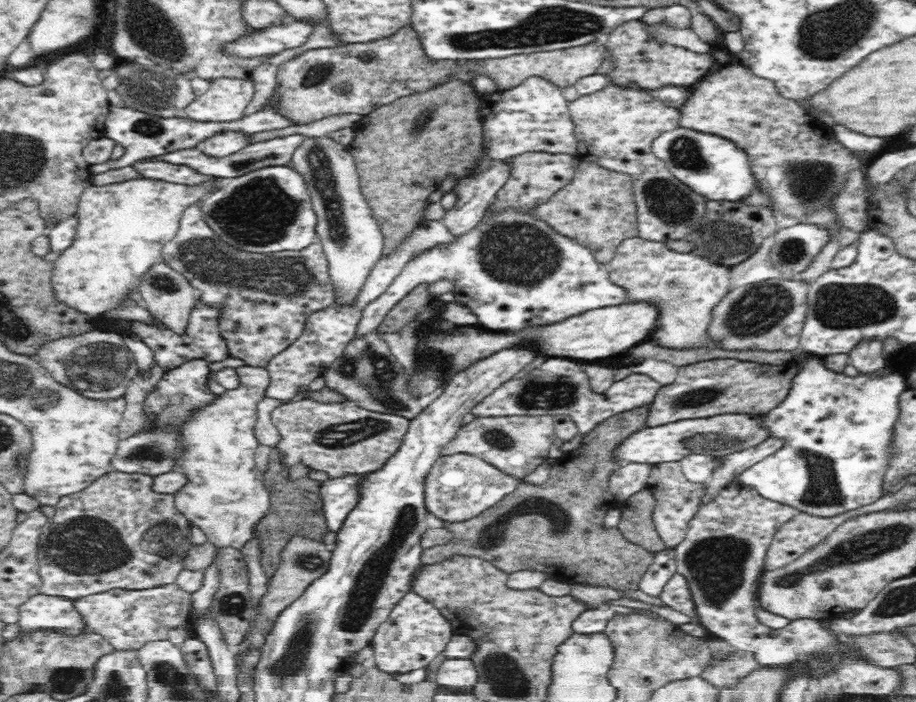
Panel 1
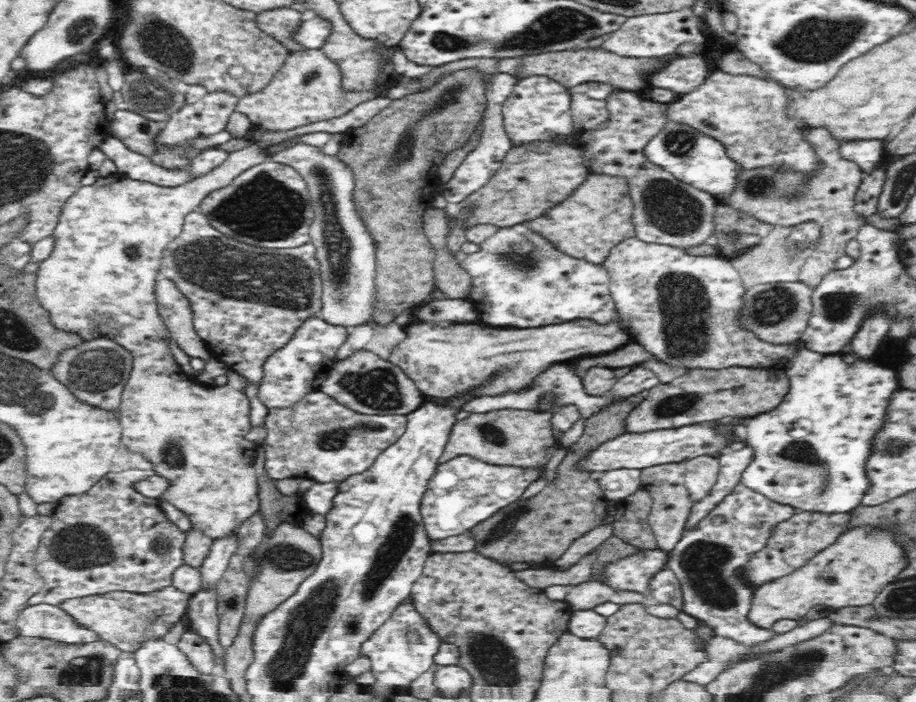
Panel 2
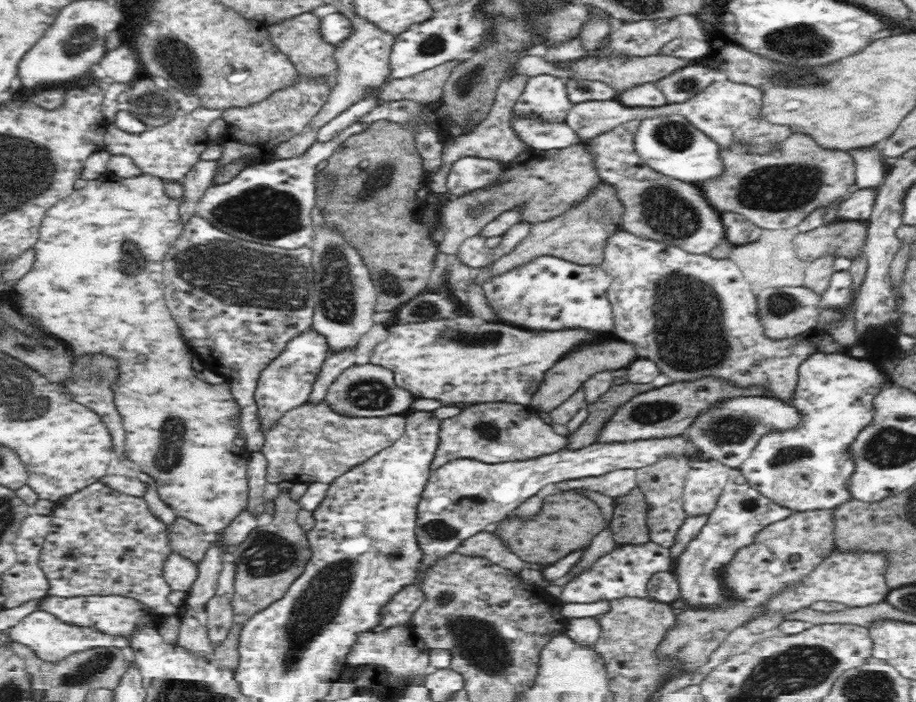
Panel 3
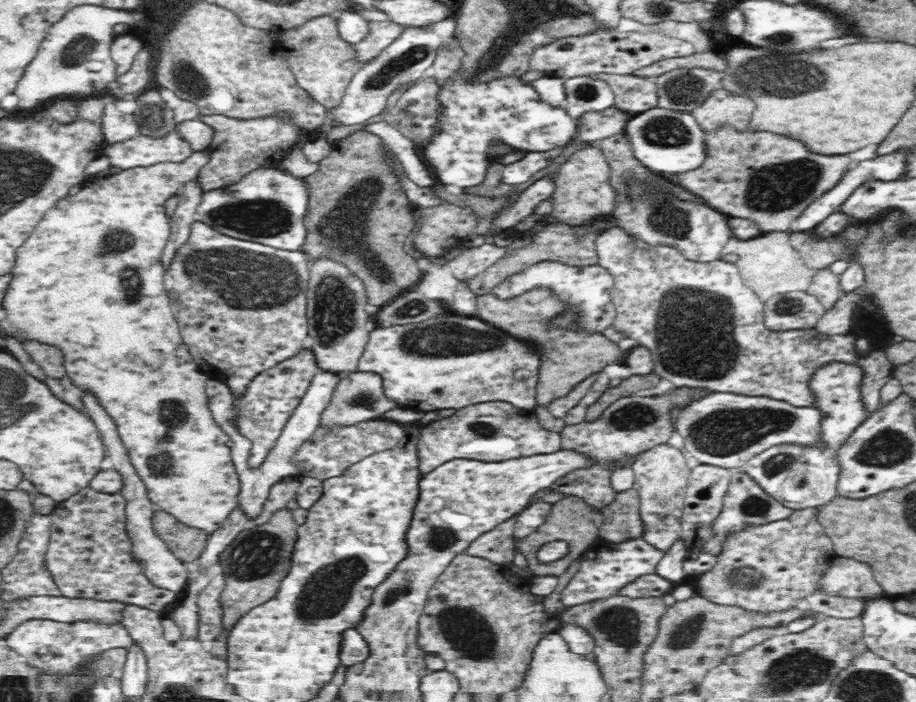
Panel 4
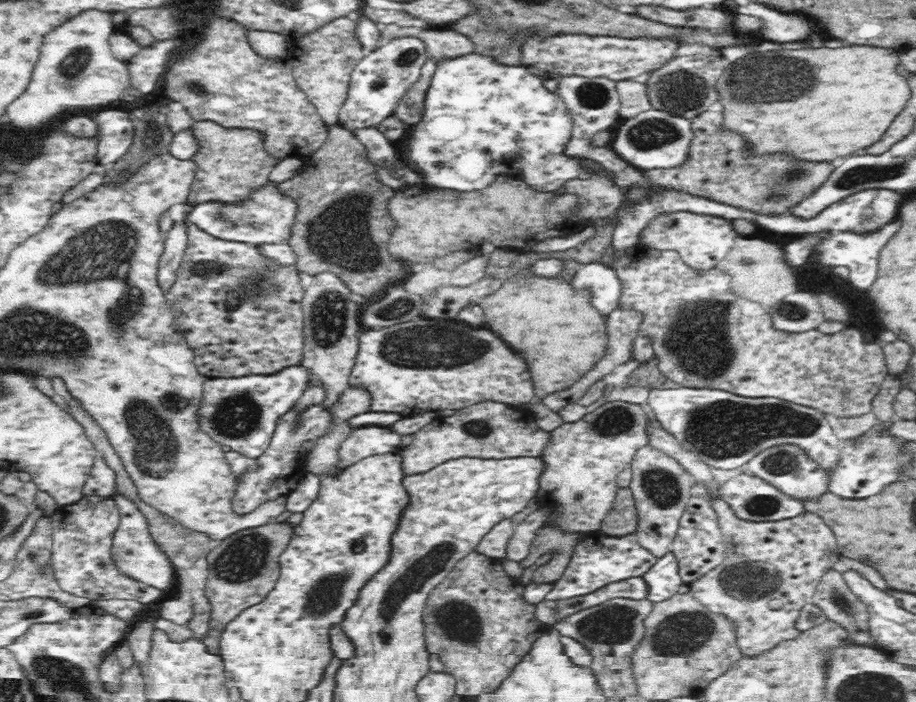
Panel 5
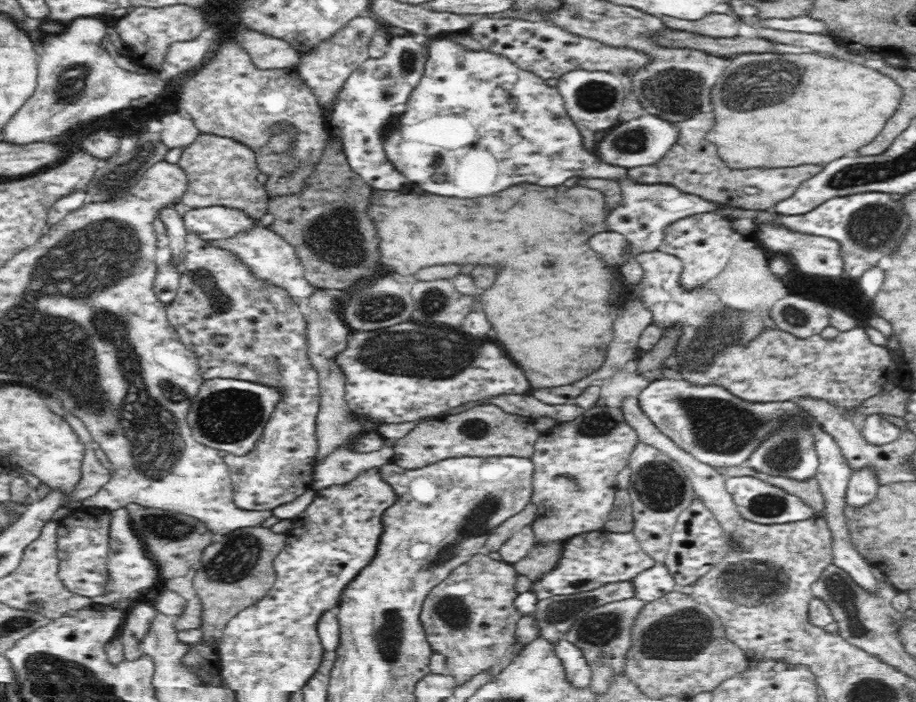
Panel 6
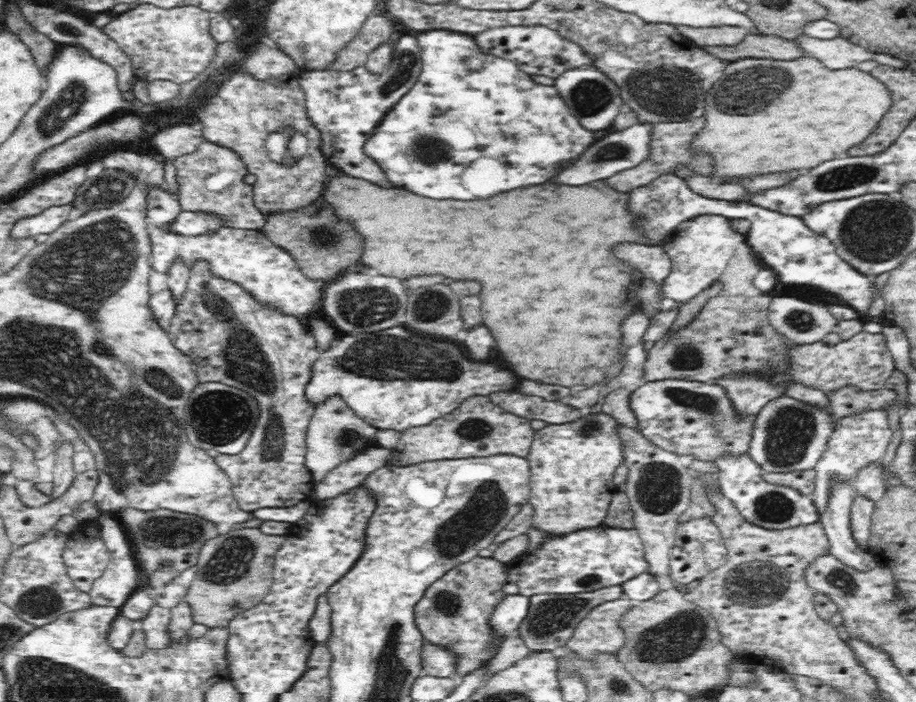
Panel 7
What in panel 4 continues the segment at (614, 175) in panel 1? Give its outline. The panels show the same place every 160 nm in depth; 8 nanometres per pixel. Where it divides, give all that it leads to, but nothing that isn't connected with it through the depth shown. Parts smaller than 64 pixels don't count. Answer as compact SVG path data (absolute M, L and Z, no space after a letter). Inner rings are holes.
M544 223L532 232L533 240L527 246L516 248L510 256L504 256L493 266L490 266L482 274L472 278L468 284L470 294L485 296L492 293L494 288L498 287L507 280L507 276L512 273L522 272L524 268L530 267L530 264L536 264L542 260L554 260L570 267L590 267L598 265L598 256L595 249L595 240L598 233L589 232L583 236L578 236L574 227L564 223Z

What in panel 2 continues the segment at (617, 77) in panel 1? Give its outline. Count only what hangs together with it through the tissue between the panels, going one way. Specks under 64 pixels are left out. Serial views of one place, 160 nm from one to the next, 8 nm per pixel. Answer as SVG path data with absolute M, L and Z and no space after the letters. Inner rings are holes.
M702 54L670 55L670 62L666 66L648 74L648 82L656 88L668 88L678 94L688 94L696 86L700 86L708 74L708 62Z

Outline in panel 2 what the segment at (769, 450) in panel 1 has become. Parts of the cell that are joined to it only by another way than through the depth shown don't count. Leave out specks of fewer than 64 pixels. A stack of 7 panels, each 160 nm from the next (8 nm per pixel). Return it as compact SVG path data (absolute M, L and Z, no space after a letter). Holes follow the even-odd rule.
M746 444L740 449L725 451L717 457L720 468L716 484L704 498L700 498L692 505L686 529L694 528L706 514L714 510L714 507L734 490L734 487L741 482L742 473L751 463L753 456L754 451Z

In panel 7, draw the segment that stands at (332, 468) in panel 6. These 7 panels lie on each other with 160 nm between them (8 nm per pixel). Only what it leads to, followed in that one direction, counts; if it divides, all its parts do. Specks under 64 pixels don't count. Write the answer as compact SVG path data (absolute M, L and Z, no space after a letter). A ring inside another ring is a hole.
M371 446L360 456L354 456L348 462L338 464L333 471L330 471L324 480L313 484L311 494L314 500L330 500L350 492L361 486L362 481L371 472L378 468L386 467L391 459L390 450Z

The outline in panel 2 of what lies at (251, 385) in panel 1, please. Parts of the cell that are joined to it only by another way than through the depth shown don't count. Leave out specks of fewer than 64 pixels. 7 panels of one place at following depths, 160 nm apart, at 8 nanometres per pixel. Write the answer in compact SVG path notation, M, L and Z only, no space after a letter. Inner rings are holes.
M251 144L241 150L229 152L228 158L220 165L214 168L213 171L208 172L206 175L202 175L181 184L177 187L162 187L157 184L152 184L150 181L132 180L128 177L123 177L117 182L112 184L92 184L82 185L62 207L62 212L59 215L58 224L55 225L53 235L55 236L54 252L47 257L46 260L40 264L40 269L37 271L38 276L35 278L35 297L40 305L42 305L51 317L51 324L55 328L61 331L67 332L80 332L80 334L90 334L92 332L92 324L98 324L98 320L102 318L102 322L112 322L118 324L118 344L121 344L130 350L128 354L134 354L134 378L130 378L126 382L126 388L122 392L121 404L120 404L120 426L122 427L122 434L120 436L121 444L124 444L132 452L140 452L153 464L153 470L158 476L163 476L164 479L171 481L170 486L164 492L162 498L173 504L178 510L182 510L186 516L191 520L194 527L202 531L205 536L208 536L212 540L222 540L223 537L231 537L235 534L236 529L248 518L254 516L259 512L260 499L258 498L258 475L261 473L253 467L253 459L250 453L255 449L255 443L246 439L246 434L252 428L250 420L250 400L247 399L246 392L244 392L245 381L243 375L239 372L228 370L228 383L220 388L206 388L205 386L196 386L198 390L192 390L192 382L190 380L178 380L178 378L186 378L182 374L183 370L174 362L172 354L170 353L169 341L171 338L170 332L164 325L160 313L157 309L157 298L154 290L156 288L156 281L158 280L159 273L161 271L162 258L165 255L165 248L169 243L177 236L180 236L183 229L185 216L190 212L198 210L199 204L215 190L228 186L238 175L242 172L252 168L257 164L265 161L265 149L259 147L256 144Z

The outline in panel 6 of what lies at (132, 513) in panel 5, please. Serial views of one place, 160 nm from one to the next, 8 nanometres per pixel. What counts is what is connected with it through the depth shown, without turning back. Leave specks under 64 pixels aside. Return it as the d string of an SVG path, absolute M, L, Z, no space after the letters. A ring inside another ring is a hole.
M125 508L109 513L109 555L107 556L108 578L103 584L103 593L93 596L94 603L108 606L123 606L146 592L158 588L160 580L155 563L147 556L146 547L140 542L130 527L131 519Z

